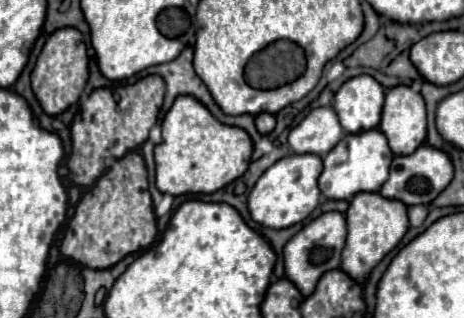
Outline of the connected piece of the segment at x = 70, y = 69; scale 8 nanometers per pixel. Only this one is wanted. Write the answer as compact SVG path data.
M63 27L61 31L55 31L49 35L45 41L35 69L31 71L31 87L47 115L59 115L63 113L69 105L73 105L85 83L89 79L89 69L87 69L87 47L83 41L83 35L73 29L73 27Z

